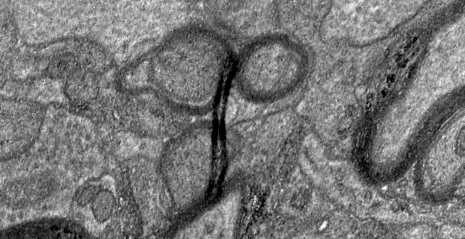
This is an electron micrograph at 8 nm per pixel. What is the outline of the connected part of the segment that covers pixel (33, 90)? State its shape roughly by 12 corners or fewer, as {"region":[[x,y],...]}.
{"region":[[42,75],[30,81],[25,100],[72,110],[66,79]]}

